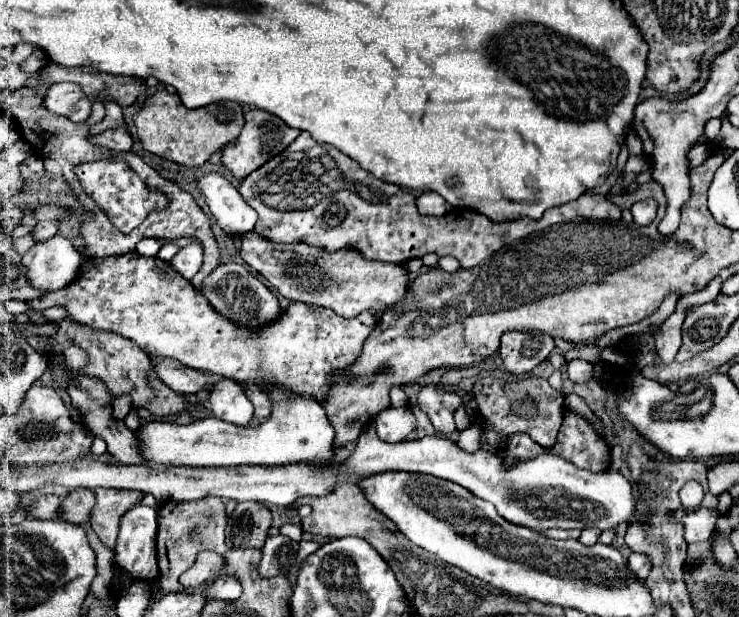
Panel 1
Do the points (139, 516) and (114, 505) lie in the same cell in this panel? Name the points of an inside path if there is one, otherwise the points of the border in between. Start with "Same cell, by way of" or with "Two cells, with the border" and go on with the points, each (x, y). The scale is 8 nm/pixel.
Two cells, with the border (113, 551), (117, 543), (118, 527), (120, 527), (121, 518), (132, 507), (134, 507), (134, 505), (139, 504)

